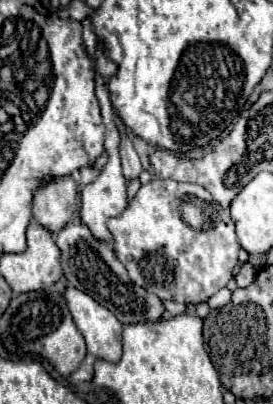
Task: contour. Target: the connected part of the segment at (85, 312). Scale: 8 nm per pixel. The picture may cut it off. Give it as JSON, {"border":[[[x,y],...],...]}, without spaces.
{"border":[[[67,287],[65,301],[73,315],[73,321],[85,337],[87,351],[105,361],[121,359],[121,321],[87,293]]]}

